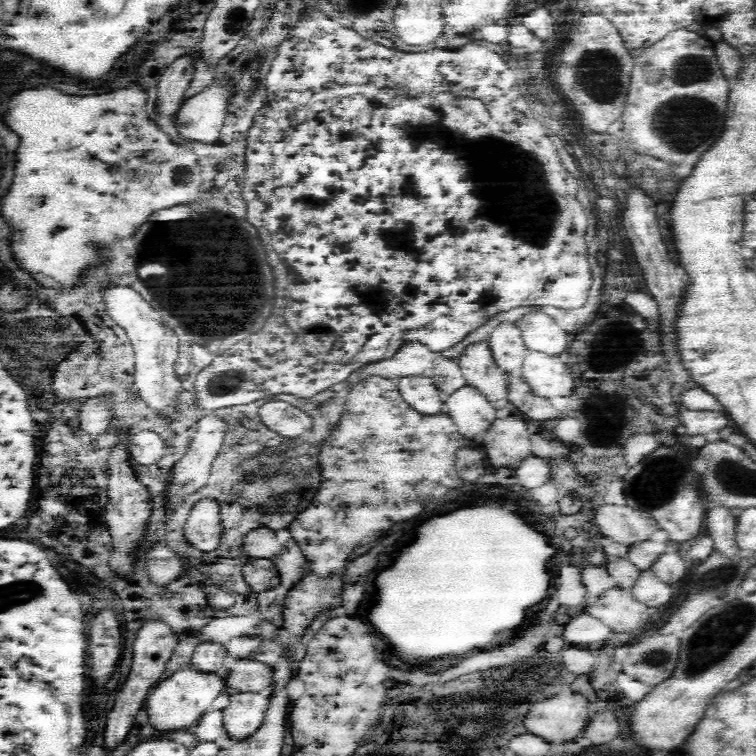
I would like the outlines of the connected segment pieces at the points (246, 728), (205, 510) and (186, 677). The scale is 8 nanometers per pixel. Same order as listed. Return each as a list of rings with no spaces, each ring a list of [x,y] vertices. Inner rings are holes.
[[[238,692],[230,696],[230,706],[224,708],[224,726],[232,740],[252,736],[264,722],[270,700],[256,692]]]
[[[212,496],[200,498],[194,504],[192,512],[186,516],[188,516],[188,524],[186,524],[184,532],[186,532],[188,542],[202,552],[218,550],[220,536],[224,534],[218,500]]]
[[[190,666],[186,670],[178,670],[176,674],[172,674],[172,678],[158,682],[156,688],[148,694],[144,704],[148,724],[160,736],[170,736],[176,730],[196,728],[200,718],[210,710],[210,704],[216,700],[216,696],[222,694],[224,686],[226,686],[226,676],[222,674],[204,674],[196,672]]]

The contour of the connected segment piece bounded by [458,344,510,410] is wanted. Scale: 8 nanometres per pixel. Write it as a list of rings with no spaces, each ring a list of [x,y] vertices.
[[[468,344],[458,356],[458,364],[466,378],[466,384],[476,386],[498,410],[510,402],[506,400],[506,374],[496,364],[490,344]]]

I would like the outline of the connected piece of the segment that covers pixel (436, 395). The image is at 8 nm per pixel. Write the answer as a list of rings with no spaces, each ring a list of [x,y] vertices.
[[[404,376],[398,380],[398,388],[404,396],[404,402],[414,406],[422,414],[436,414],[444,410],[440,388],[428,376]]]

